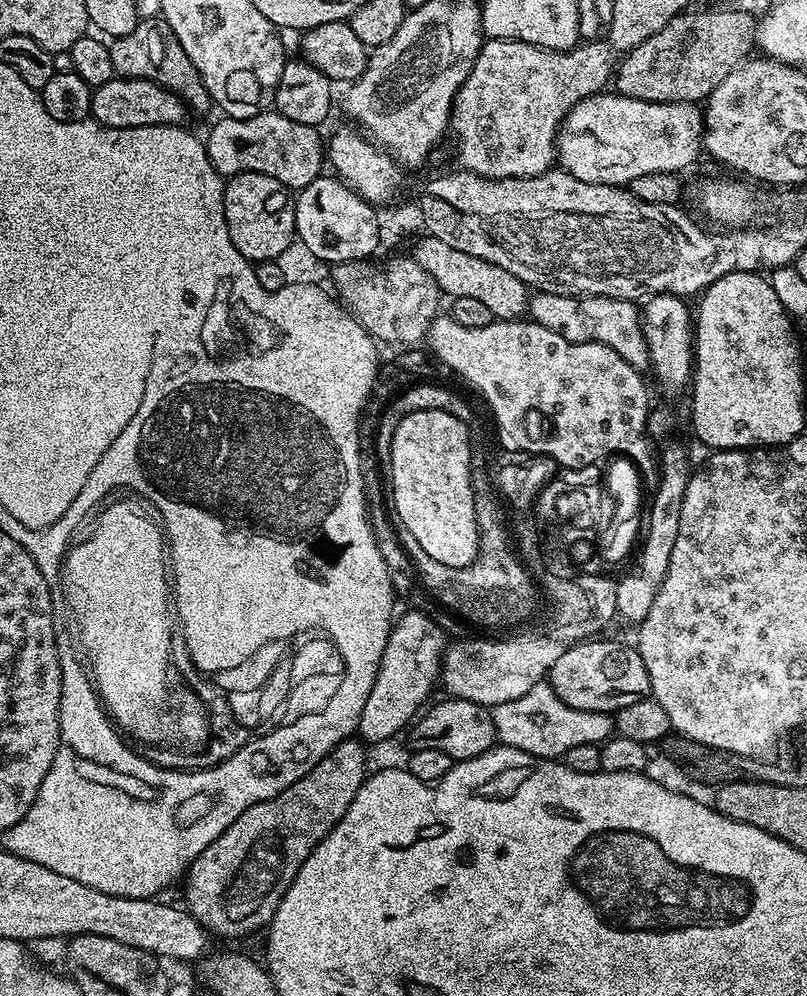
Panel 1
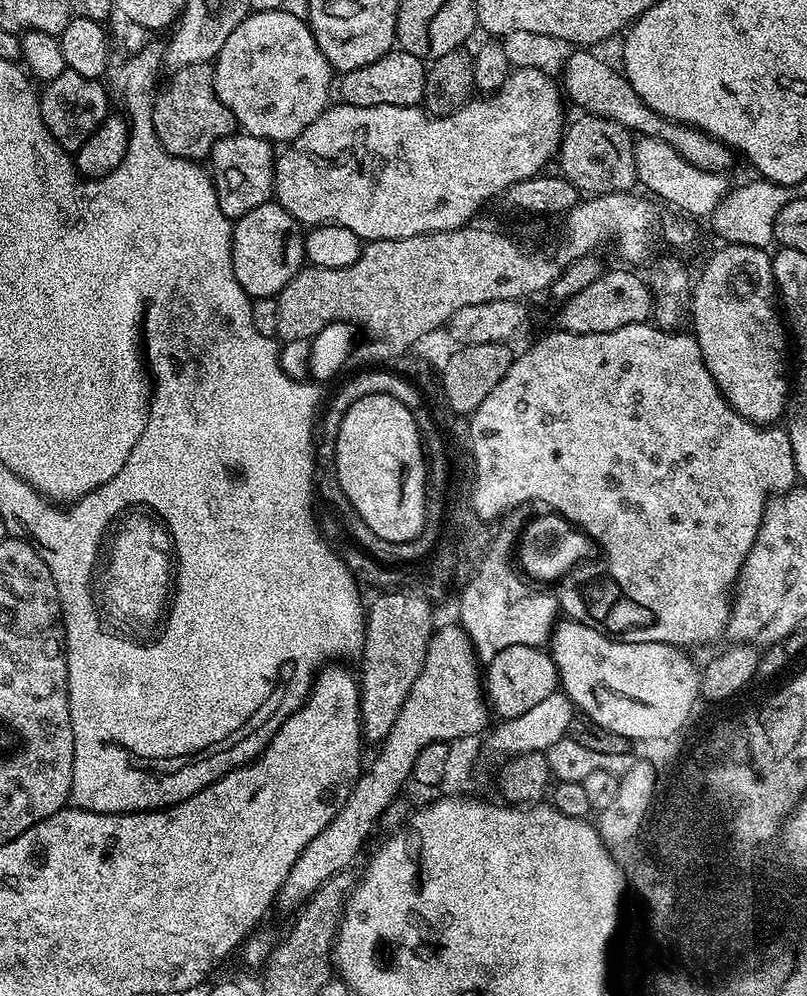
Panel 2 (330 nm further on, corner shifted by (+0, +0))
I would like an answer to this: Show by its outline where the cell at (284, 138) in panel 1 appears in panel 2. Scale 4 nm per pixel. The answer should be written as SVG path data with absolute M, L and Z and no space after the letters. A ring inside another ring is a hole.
M243 130L222 138L212 148L210 175L216 188L218 206L232 222L254 210L254 206L262 206L273 199L277 153L272 152L272 148L269 141Z

